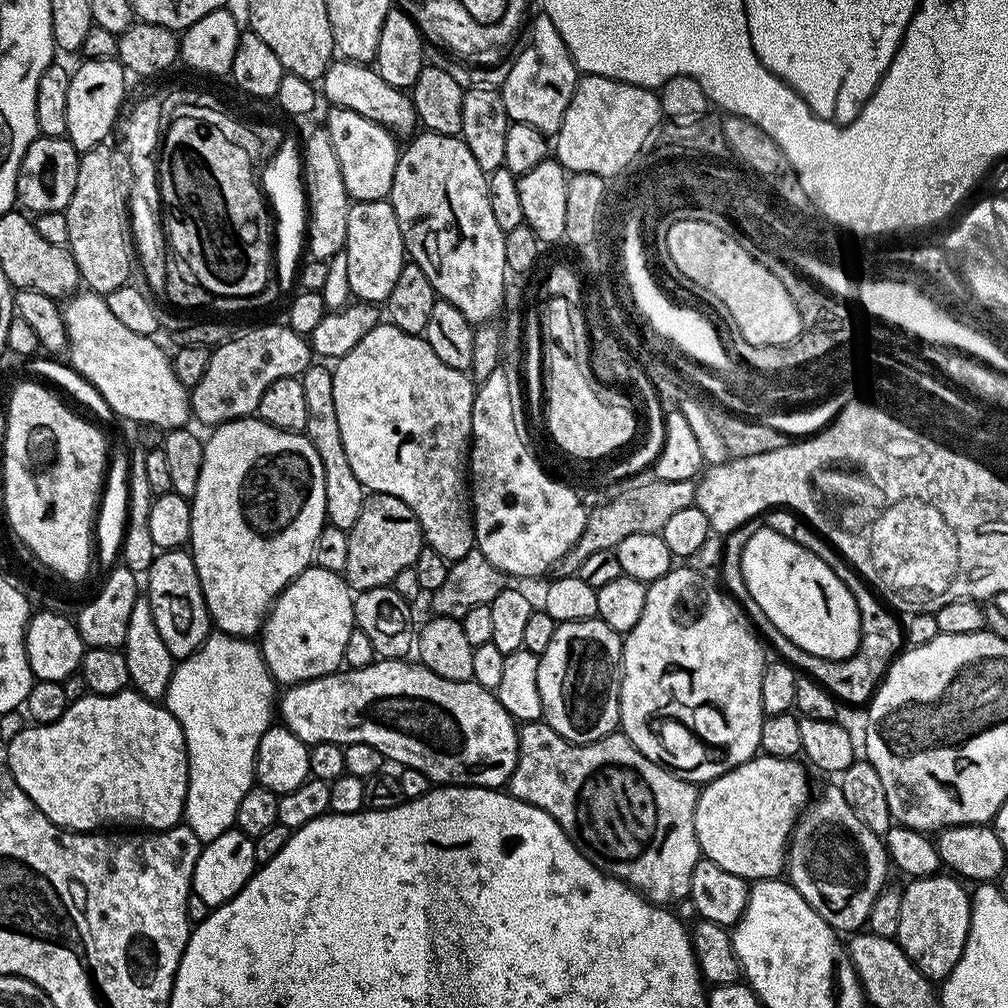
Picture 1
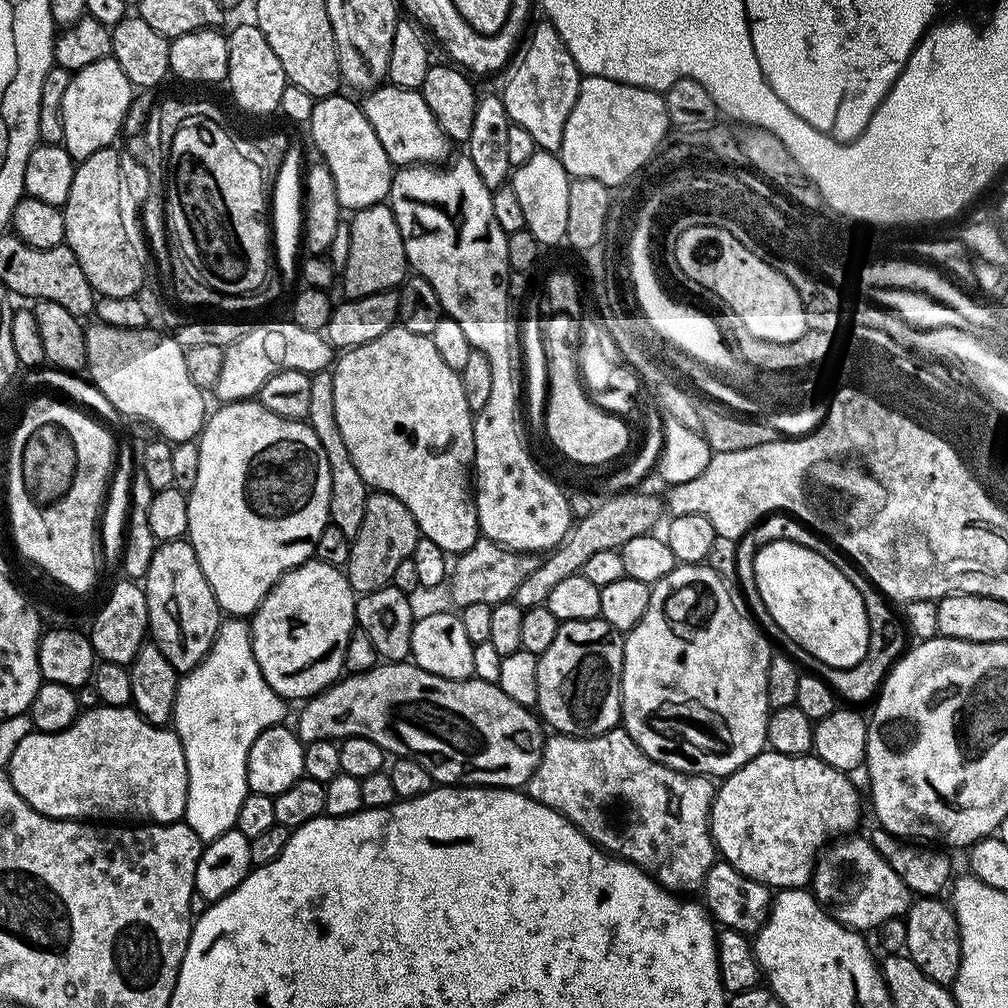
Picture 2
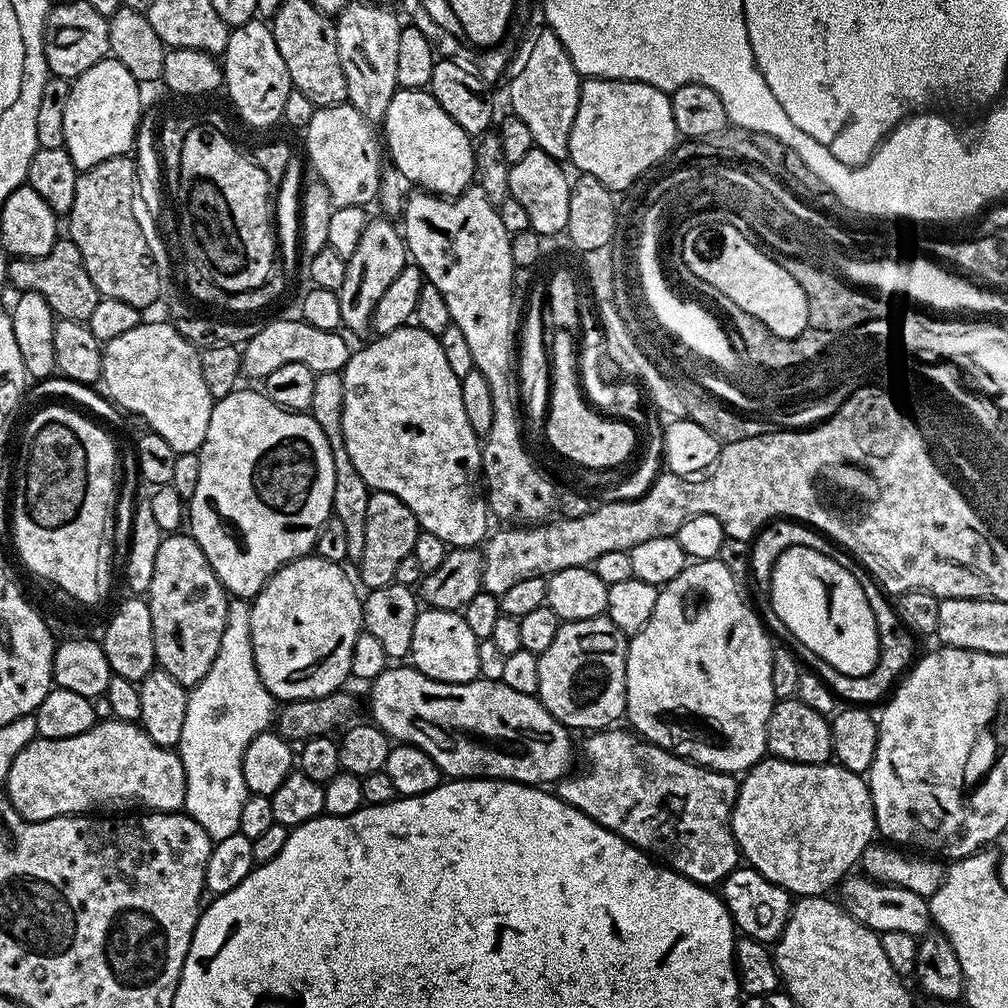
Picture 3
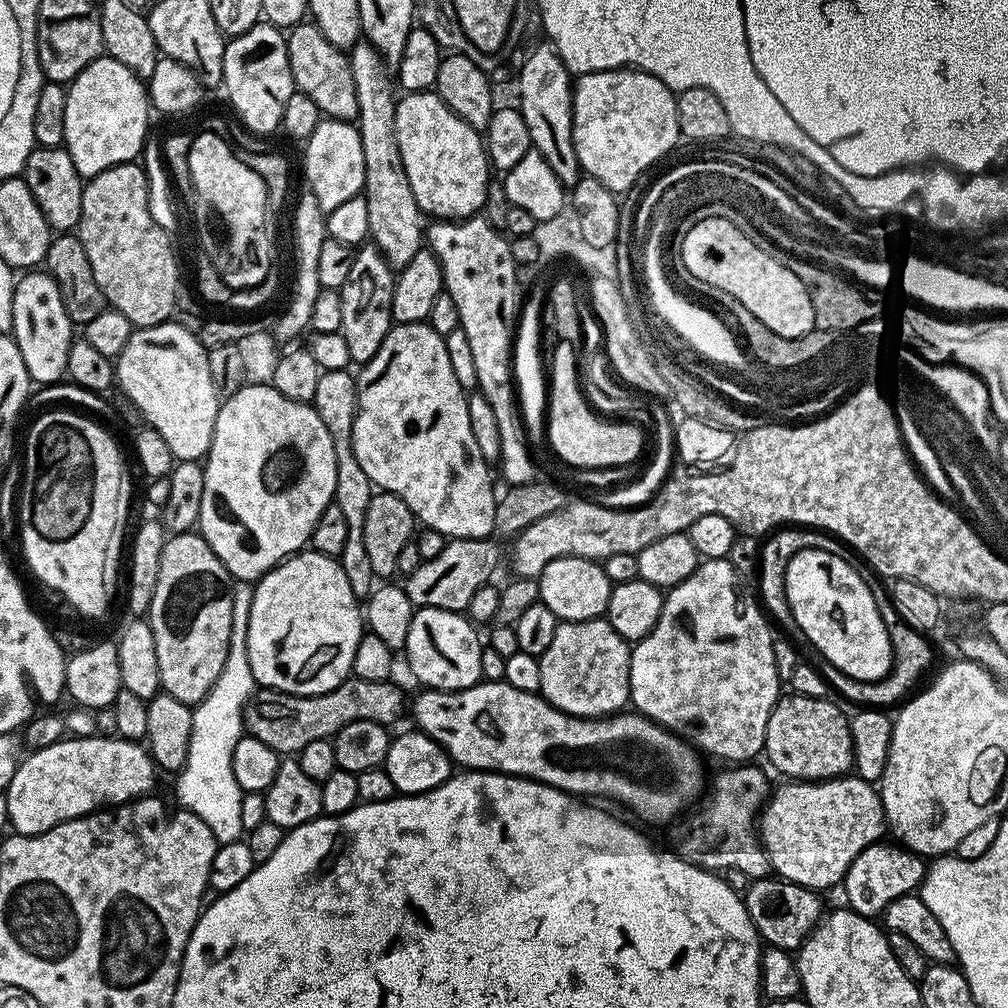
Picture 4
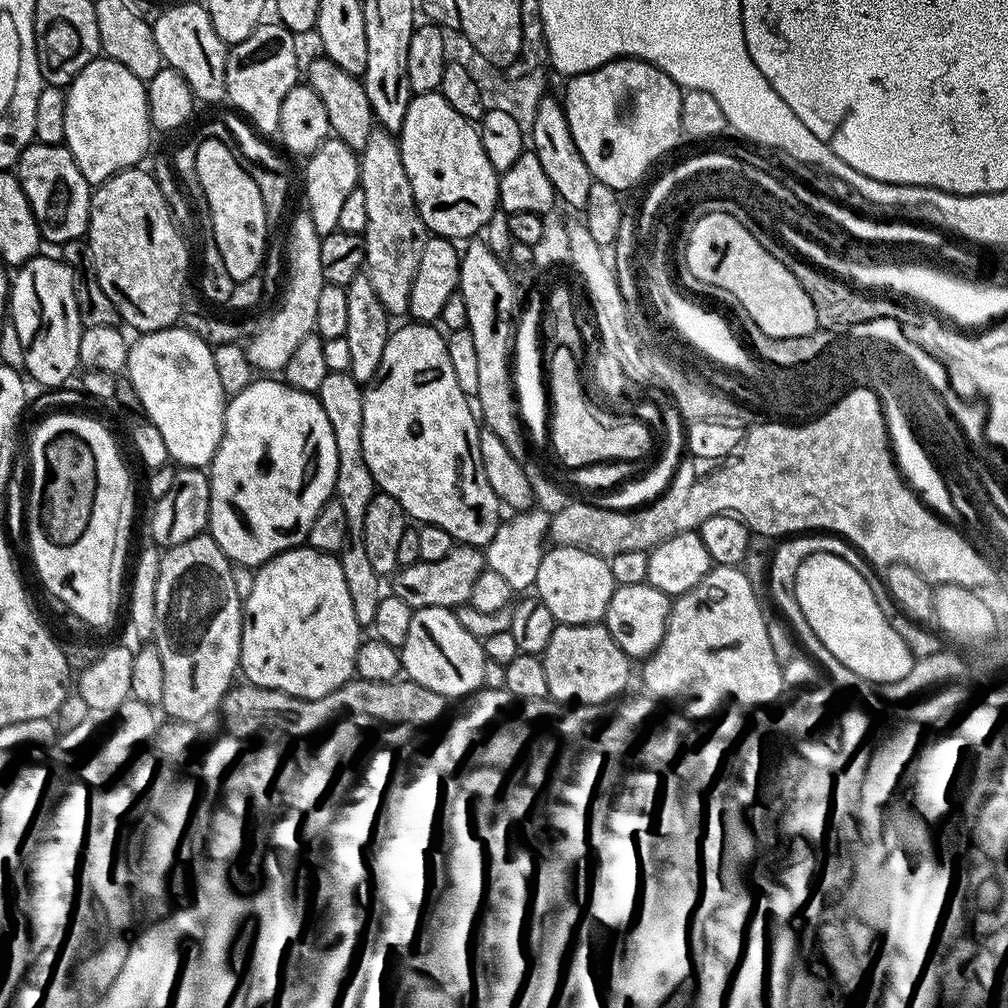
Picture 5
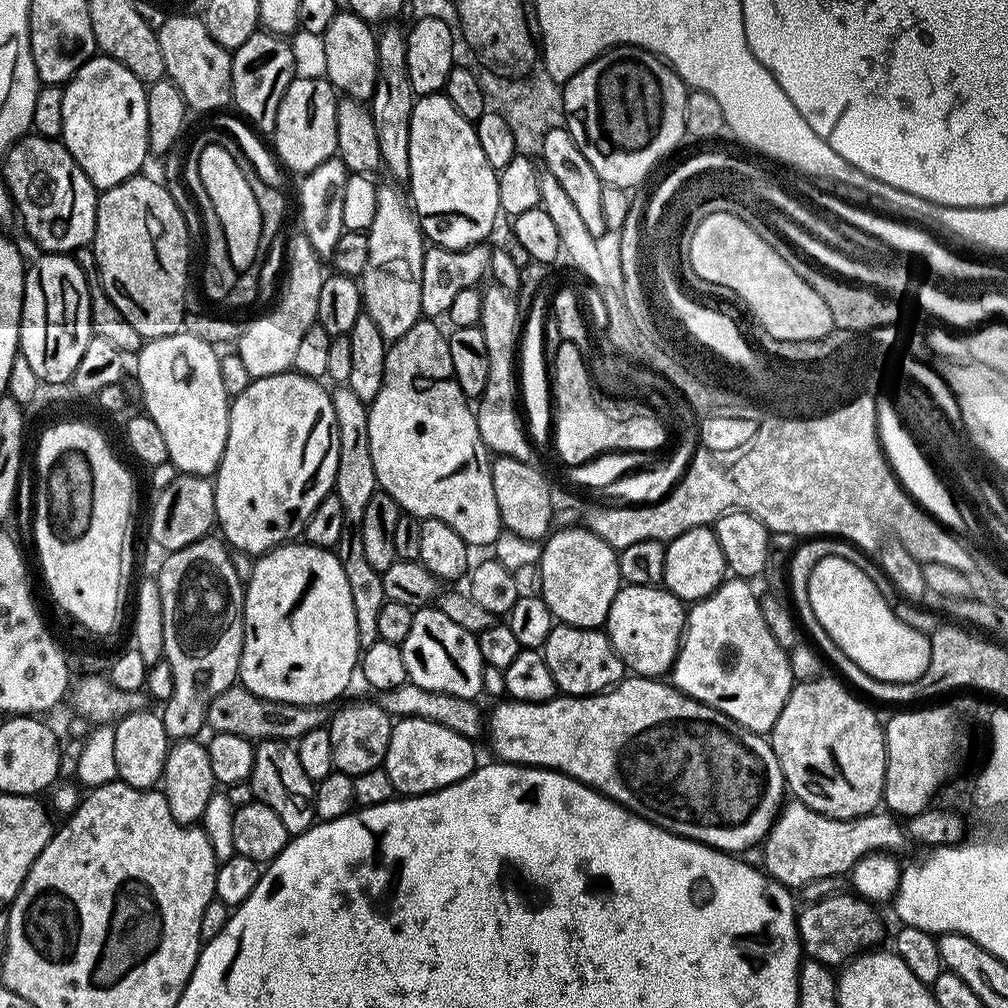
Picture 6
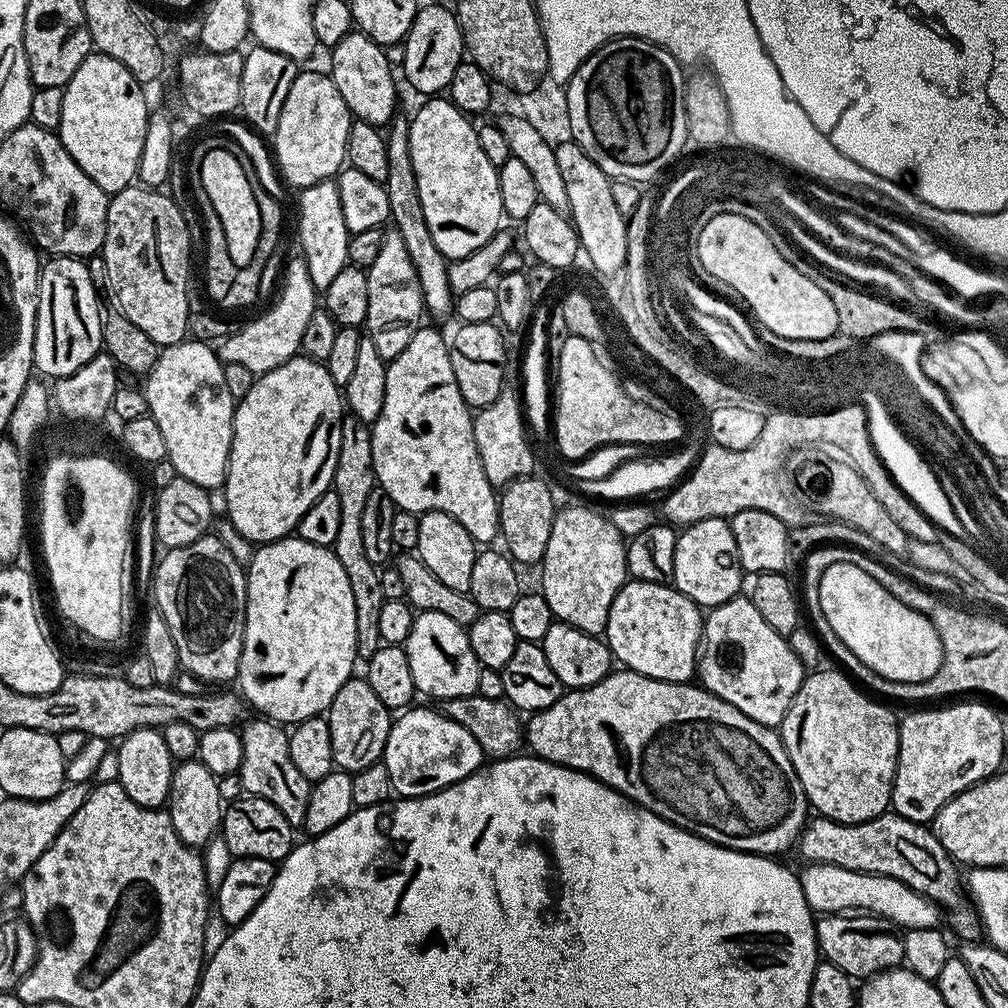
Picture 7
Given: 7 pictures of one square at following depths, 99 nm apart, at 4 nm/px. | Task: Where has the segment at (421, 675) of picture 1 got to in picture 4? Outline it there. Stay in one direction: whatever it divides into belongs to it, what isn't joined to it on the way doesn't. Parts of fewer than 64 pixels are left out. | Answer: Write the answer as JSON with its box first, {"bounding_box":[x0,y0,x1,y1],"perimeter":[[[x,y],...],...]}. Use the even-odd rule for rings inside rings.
{"bounding_box":[410,682,702,825],"perimeter":[[[481,682],[475,684],[474,686],[470,686],[469,688],[463,688],[462,690],[458,690],[457,692],[442,692],[439,690],[424,690],[421,691],[421,696],[417,698],[416,705],[411,705],[410,708],[410,716],[412,712],[412,716],[416,719],[415,727],[428,735],[434,742],[438,742],[438,746],[442,746],[444,751],[448,753],[448,757],[452,759],[453,765],[459,766],[464,770],[479,770],[481,772],[503,772],[509,776],[523,776],[526,780],[538,780],[541,784],[548,784],[551,788],[560,788],[566,793],[575,794],[580,798],[592,798],[588,796],[609,796],[612,800],[617,800],[620,804],[625,804],[626,807],[629,808],[632,812],[637,812],[638,815],[641,816],[644,820],[649,820],[652,824],[664,824],[667,825],[669,822],[675,821],[677,817],[681,814],[687,813],[689,809],[693,807],[701,799],[702,796],[702,788],[700,792],[700,759],[702,759],[701,753],[697,751],[693,745],[689,744],[687,740],[679,737],[674,732],[669,732],[667,728],[663,728],[662,725],[656,724],[653,720],[649,720],[648,717],[642,716],[639,714],[631,714],[632,716],[624,716],[628,714],[617,714],[615,716],[605,716],[603,718],[585,718],[582,716],[571,716],[570,714],[566,714],[562,710],[558,710],[553,706],[553,704],[549,704],[547,700],[544,699],[543,696],[535,693],[535,692],[527,692],[526,690],[514,690],[514,686],[510,686],[509,684],[503,682]]]}

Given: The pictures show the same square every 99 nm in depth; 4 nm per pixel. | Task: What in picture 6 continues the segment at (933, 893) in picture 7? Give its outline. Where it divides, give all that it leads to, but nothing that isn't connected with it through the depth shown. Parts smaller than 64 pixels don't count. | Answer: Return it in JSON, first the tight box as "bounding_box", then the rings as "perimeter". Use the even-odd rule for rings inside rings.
{"bounding_box":[762,802,906,890],"perimeter":[[[788,802],[762,841],[763,871],[789,890],[803,890],[815,880],[836,880],[847,877],[861,858],[872,852],[896,854],[906,841],[906,832],[895,815],[877,810],[849,820],[823,816],[810,806]]]}

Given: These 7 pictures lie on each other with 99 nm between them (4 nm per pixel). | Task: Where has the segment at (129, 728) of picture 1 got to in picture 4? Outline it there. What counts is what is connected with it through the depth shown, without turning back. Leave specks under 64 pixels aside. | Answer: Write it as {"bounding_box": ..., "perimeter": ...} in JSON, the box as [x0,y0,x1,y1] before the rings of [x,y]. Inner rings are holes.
{"bounding_box":[6,735,158,836],"perimeter":[[[77,735],[29,751],[18,770],[14,770],[6,793],[11,831],[18,836],[37,836],[67,820],[91,816],[109,806],[131,804],[149,795],[156,784],[158,769],[147,747],[111,735]]]}

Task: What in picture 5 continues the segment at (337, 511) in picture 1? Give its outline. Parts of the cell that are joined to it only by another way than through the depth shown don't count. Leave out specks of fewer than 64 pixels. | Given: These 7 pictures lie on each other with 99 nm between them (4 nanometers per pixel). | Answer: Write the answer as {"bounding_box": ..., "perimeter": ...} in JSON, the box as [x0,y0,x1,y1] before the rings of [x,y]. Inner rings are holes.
{"bounding_box":[315,372,382,626],"perimeter":[[[328,372],[322,386],[318,386],[315,396],[320,399],[322,410],[326,410],[326,418],[330,422],[330,430],[334,430],[334,446],[338,446],[338,470],[334,499],[342,502],[346,510],[346,526],[348,540],[338,559],[342,566],[342,578],[346,578],[346,591],[350,594],[350,606],[354,606],[354,618],[362,626],[371,626],[374,613],[378,610],[378,602],[382,595],[382,577],[374,570],[366,555],[366,542],[362,542],[362,518],[366,514],[366,506],[370,506],[370,498],[378,489],[370,474],[370,466],[366,466],[366,458],[362,454],[362,402],[364,388],[350,373]]]}

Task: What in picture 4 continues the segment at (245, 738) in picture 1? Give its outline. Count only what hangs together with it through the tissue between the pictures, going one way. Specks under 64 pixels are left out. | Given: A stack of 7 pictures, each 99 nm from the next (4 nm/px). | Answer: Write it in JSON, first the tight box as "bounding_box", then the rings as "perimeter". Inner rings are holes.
{"bounding_box":[176,580,258,845],"perimeter":[[[247,580],[235,581],[232,585],[232,633],[230,646],[226,654],[226,666],[222,666],[222,674],[218,674],[218,682],[192,708],[192,729],[188,743],[188,757],[184,767],[178,773],[180,785],[176,792],[187,811],[193,812],[206,826],[210,826],[210,834],[214,834],[217,845],[229,844],[241,839],[242,798],[244,793],[238,786],[238,778],[234,778],[234,746],[238,746],[244,731],[244,708],[257,691],[258,685],[250,670],[248,657],[248,623],[250,622],[250,606],[252,605],[253,585]]]}

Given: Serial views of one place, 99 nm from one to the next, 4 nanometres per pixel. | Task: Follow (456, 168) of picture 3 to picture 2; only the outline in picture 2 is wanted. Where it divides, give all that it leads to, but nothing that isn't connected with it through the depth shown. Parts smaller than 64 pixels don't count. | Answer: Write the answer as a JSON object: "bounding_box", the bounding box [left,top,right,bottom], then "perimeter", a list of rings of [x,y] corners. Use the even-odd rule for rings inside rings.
{"bounding_box":[362,86,454,166],"perimeter":[[[391,86],[373,88],[363,97],[362,107],[370,126],[374,126],[374,134],[378,134],[378,142],[382,142],[382,150],[386,150],[393,165],[436,166],[449,159],[448,151],[454,148],[453,141],[448,139],[442,126],[438,126],[438,118],[430,114],[430,106],[426,106],[424,95],[419,90]]]}

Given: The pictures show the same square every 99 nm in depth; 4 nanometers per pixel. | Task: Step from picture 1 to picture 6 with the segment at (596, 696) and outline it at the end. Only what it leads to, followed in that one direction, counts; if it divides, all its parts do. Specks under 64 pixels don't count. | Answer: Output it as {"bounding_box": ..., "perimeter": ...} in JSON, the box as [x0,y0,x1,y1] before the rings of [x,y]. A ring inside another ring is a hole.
{"bounding_box":[542,623,626,696],"perimeter":[[[557,623],[550,630],[542,651],[546,666],[550,666],[550,674],[554,674],[557,689],[565,696],[595,696],[619,684],[626,676],[620,655],[608,640],[607,631],[600,628]]]}

